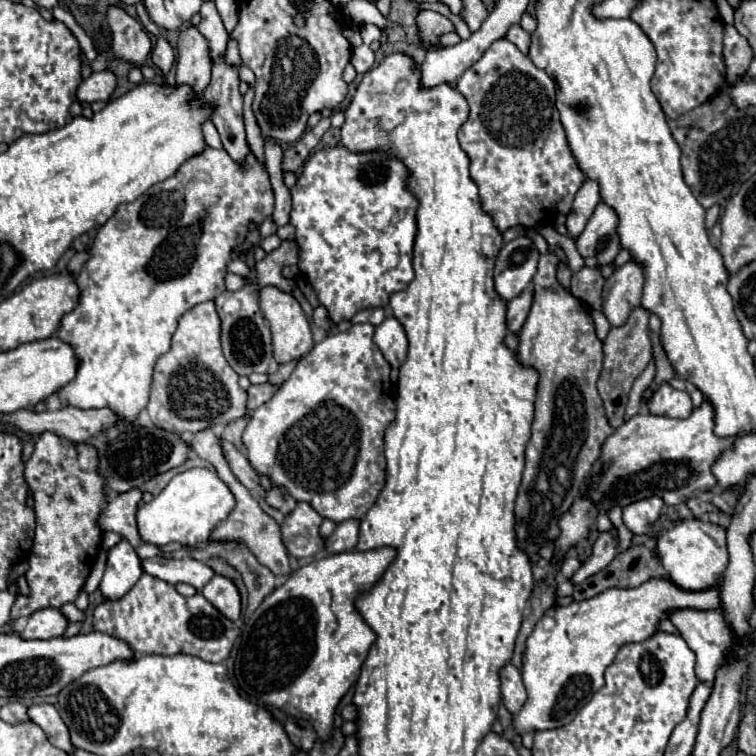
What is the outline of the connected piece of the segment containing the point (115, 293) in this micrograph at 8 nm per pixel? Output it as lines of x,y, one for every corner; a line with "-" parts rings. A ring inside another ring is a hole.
207,148
203,154
189,158
175,176
151,186
149,192
135,202
119,206
117,214
99,228
91,244
91,258
77,274
81,288
79,306
63,316
57,332
81,358
75,380
59,390
59,396
65,398
69,406
107,406
125,422
133,422
139,416
149,400
153,366
157,358
169,350
179,318
199,302
213,300
225,290
227,264
229,260
241,258
237,248
243,244
249,224
261,224
271,216
273,192
267,186
271,186
267,166
259,162
253,152
239,164
225,150
-
257,202
263,202
263,212
255,210

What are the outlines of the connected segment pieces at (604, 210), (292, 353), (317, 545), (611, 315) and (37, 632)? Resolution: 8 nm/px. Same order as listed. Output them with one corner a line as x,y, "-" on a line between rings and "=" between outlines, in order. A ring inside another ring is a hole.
599,202
585,230
577,238
579,254
583,258
595,256
601,266
613,262
621,250
617,224
619,216
615,214
615,210
611,210
611,206
607,206
605,202
=
265,286
259,292
259,306
263,312
263,318
269,322
271,326
271,336
273,336
273,356
279,364
295,360
305,356
311,348
313,348
313,338
311,338
311,326
309,320
305,316
305,312
301,310
299,302
289,294
279,290
277,286
=
297,502
281,524
283,544
295,558
311,558
325,550
325,538
319,534
323,518
307,504
=
629,260
617,272
607,278
603,288
603,314
613,326
619,326
627,320
629,312
641,302
643,294
643,266
=
43,608
43,610
37,610
35,614
31,614
25,630
21,632
21,638
27,638
27,640
57,638
57,636
65,634
67,626
69,626
69,620
61,614
61,610

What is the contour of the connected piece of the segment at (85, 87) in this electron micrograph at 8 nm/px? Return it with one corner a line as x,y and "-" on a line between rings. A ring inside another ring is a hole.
103,70
103,72
93,72
87,80
83,80
77,88
77,100
79,102
95,102
103,100
107,102
109,96
113,94
117,86
117,78
113,72

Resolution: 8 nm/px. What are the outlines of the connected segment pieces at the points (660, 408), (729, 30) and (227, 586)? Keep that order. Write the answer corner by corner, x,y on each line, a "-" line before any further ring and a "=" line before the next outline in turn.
661,384
653,392
647,406
649,406
651,414
669,416
669,418
687,418
691,414
691,410
693,410
689,394
681,392
681,390
675,390
669,384
=
734,25
724,27
723,57
727,64
727,76
731,82
739,80
753,60
751,46
747,39
737,32
=
215,576
203,590
201,594
227,618
233,622
239,620
241,616
241,596
235,586
235,582
227,576

